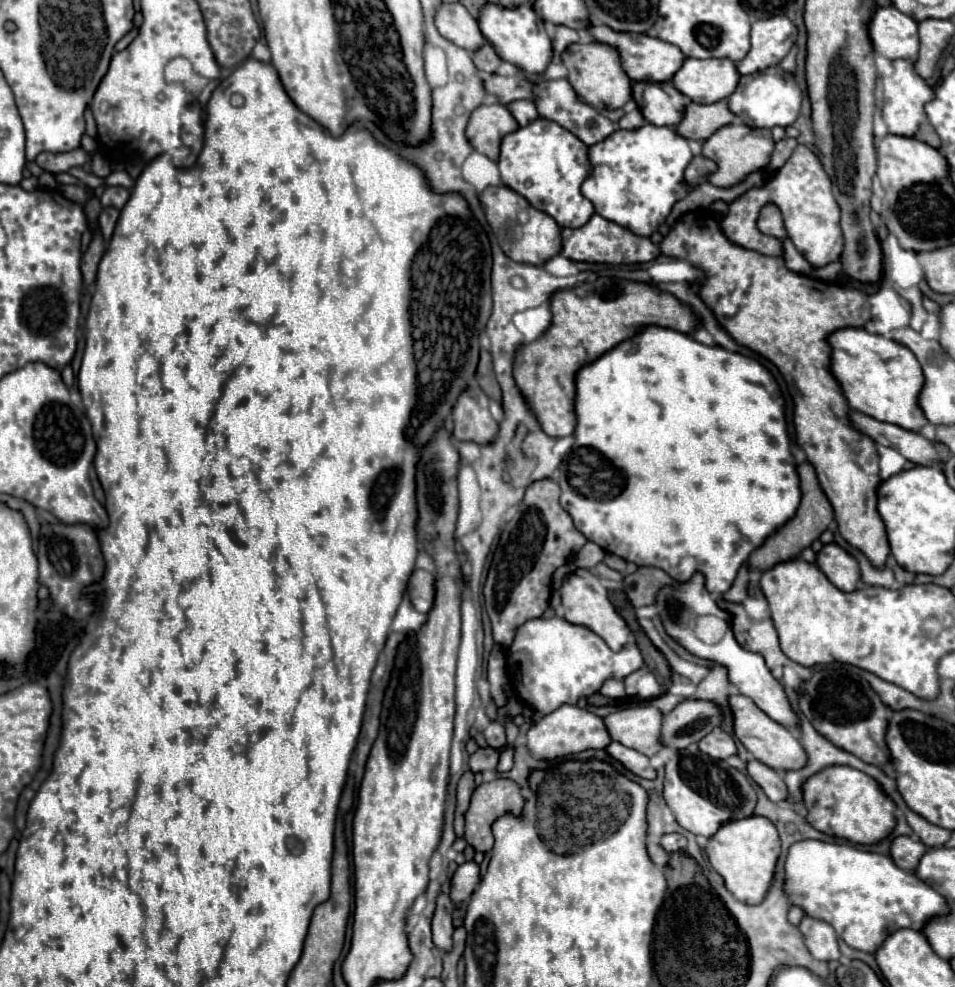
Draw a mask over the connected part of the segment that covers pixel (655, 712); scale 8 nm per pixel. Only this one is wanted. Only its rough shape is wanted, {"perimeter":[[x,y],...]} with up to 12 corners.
{"perimeter":[[654,706],[606,716],[612,740],[646,756],[664,748]]}

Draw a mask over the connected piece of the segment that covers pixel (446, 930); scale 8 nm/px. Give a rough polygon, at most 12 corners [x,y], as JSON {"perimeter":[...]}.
{"perimeter":[[440,894],[432,918],[432,940],[452,950],[454,902]]}

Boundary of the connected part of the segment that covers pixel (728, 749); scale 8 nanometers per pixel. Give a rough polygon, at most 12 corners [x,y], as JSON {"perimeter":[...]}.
{"perimeter":[[716,728],[698,742],[716,760],[738,752],[734,738]]}

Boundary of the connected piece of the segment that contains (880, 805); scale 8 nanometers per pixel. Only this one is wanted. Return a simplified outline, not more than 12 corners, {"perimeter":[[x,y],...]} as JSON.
{"perimeter":[[850,766],[804,782],[808,822],[852,844],[896,826],[894,802]]}

